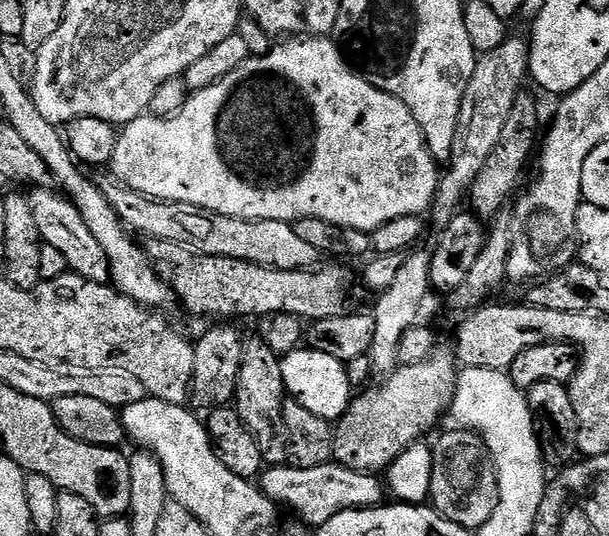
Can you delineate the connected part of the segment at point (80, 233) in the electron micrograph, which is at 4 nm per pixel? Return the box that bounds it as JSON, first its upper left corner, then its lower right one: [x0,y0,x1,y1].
[27,188,110,284]

